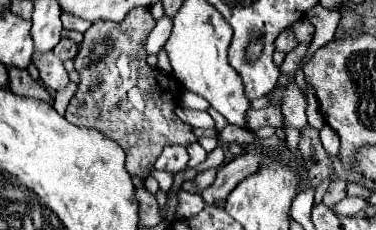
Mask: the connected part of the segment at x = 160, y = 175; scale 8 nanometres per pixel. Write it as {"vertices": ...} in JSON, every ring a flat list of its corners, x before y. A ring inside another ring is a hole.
{"vertices":[[151,171,151,177,157,179,159,189,165,191,165,193,167,193,167,191,171,189,171,185,173,185,173,175,167,173,167,171]]}

